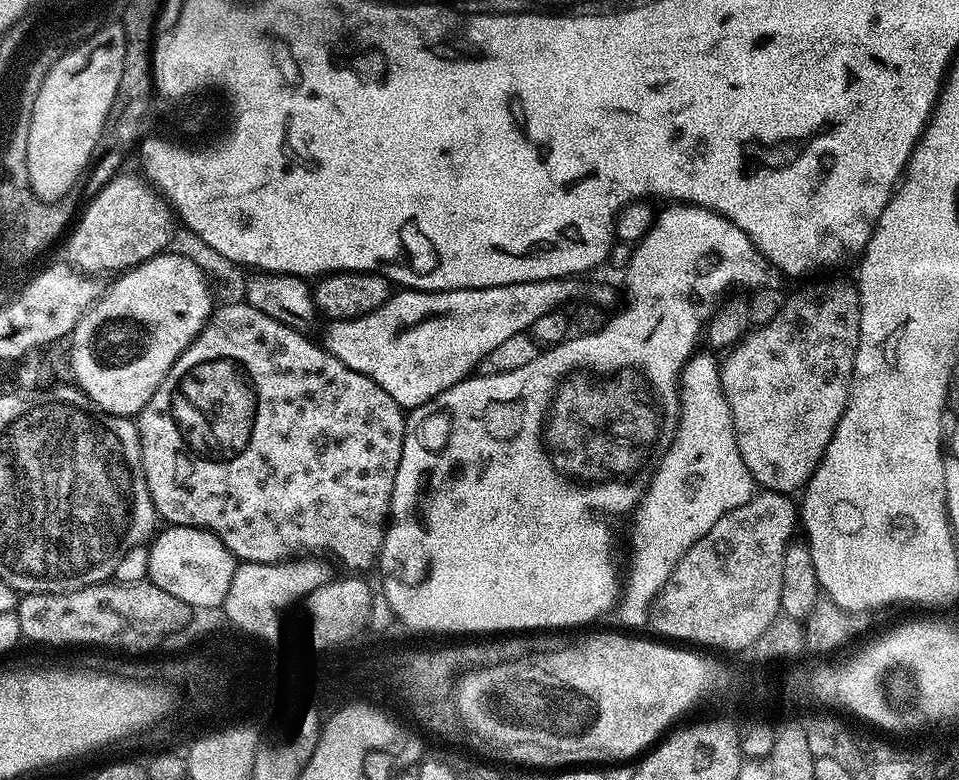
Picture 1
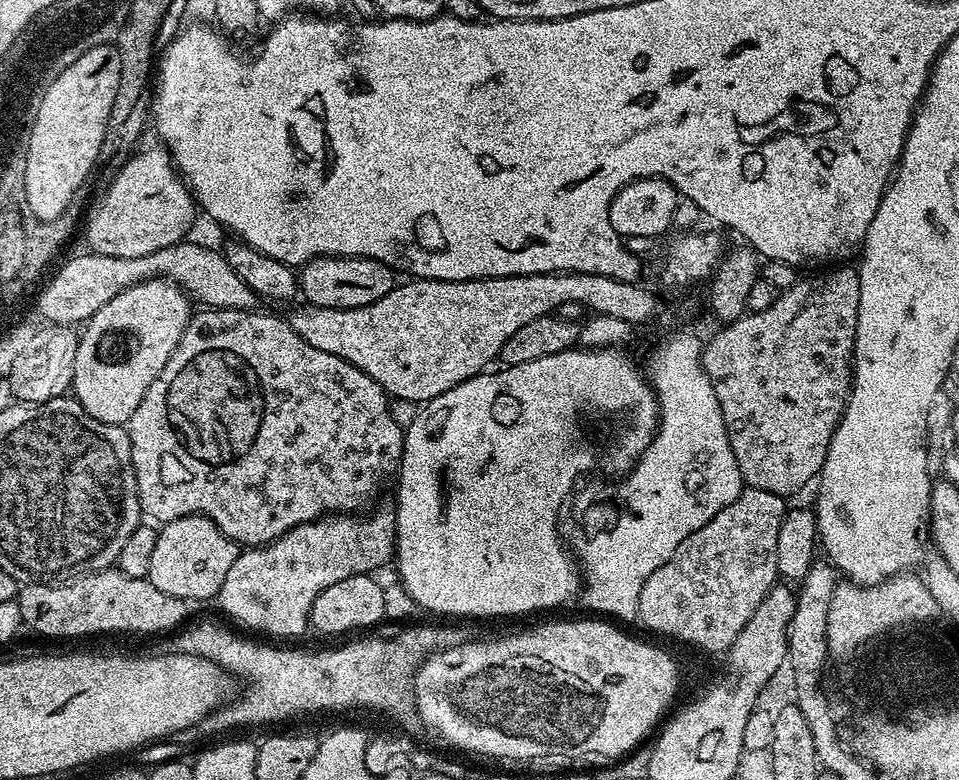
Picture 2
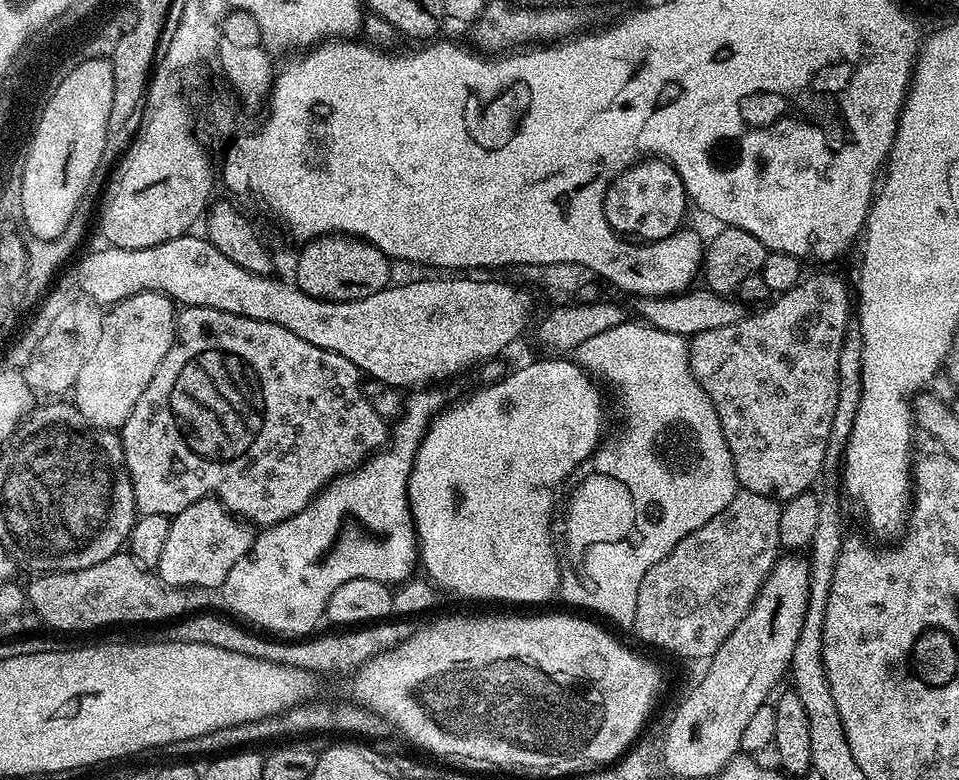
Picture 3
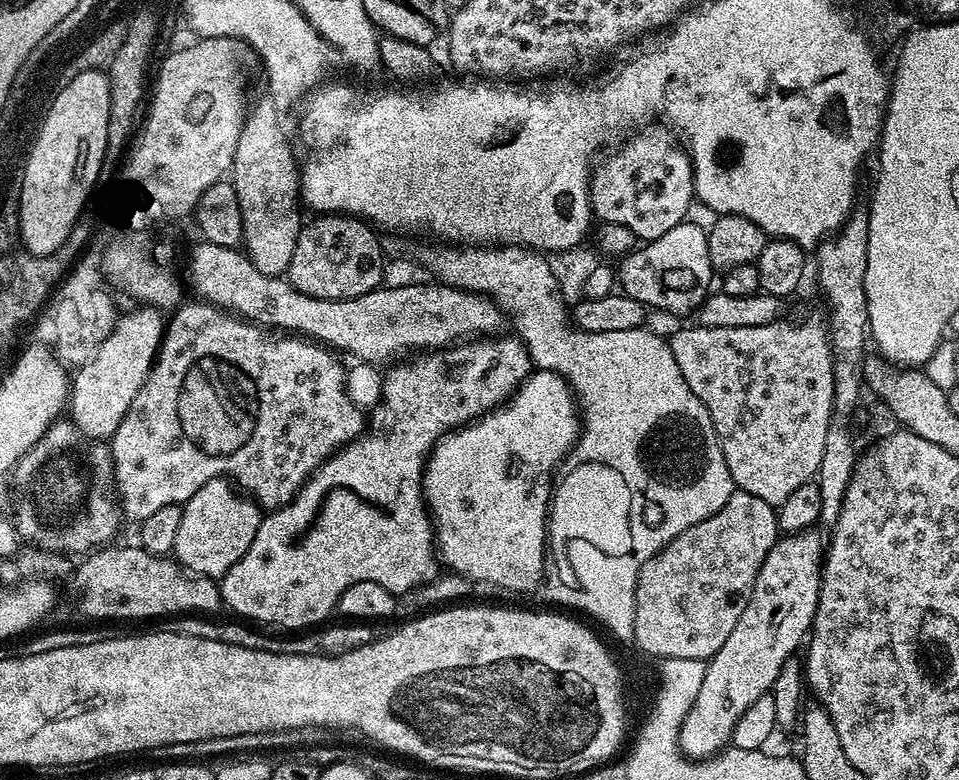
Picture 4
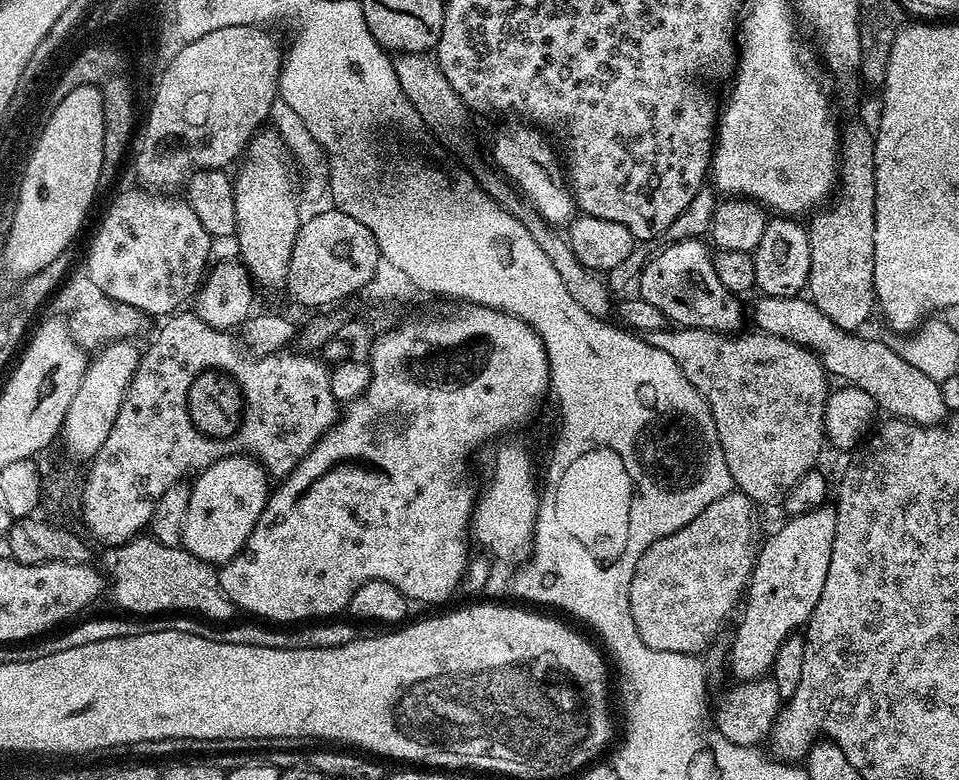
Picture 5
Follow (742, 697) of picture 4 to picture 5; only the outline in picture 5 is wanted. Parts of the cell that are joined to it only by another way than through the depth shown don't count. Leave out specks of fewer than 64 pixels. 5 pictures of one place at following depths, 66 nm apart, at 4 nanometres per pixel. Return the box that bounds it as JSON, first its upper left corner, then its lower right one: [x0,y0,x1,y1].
[728,506,836,681]

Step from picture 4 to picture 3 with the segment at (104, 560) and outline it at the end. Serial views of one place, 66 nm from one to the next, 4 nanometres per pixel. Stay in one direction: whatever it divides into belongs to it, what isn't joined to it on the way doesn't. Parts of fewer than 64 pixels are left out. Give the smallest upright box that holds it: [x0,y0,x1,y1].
[26,550,192,632]

